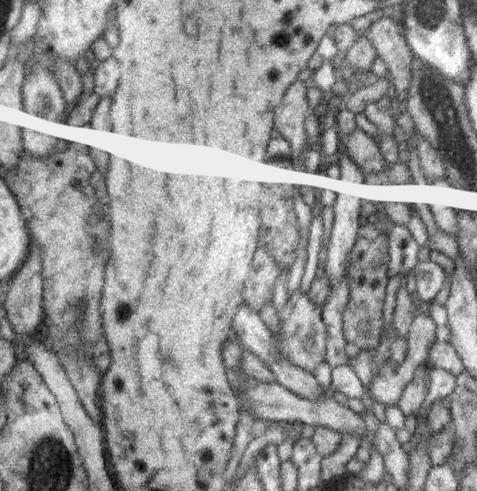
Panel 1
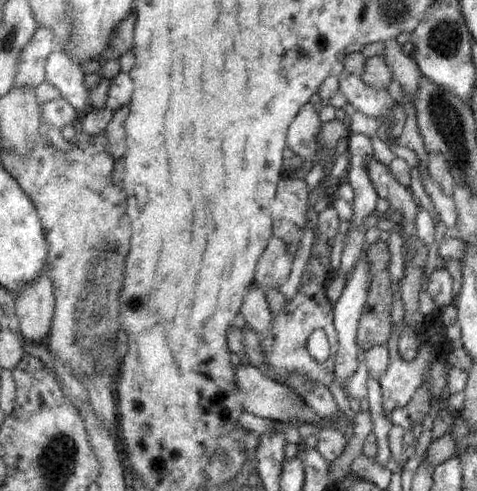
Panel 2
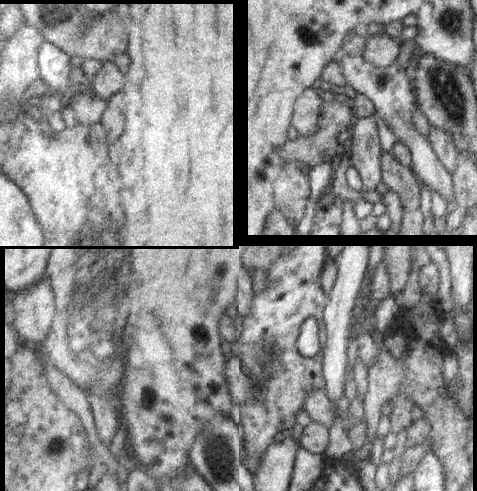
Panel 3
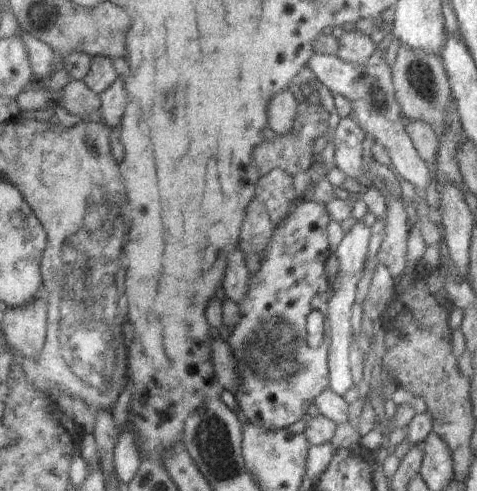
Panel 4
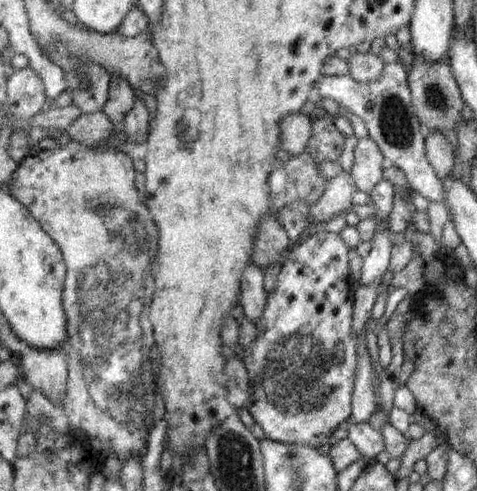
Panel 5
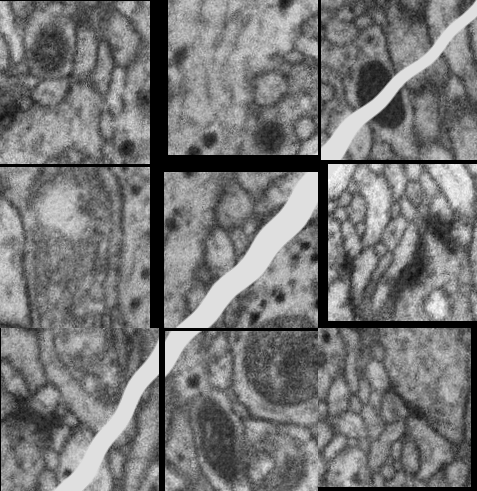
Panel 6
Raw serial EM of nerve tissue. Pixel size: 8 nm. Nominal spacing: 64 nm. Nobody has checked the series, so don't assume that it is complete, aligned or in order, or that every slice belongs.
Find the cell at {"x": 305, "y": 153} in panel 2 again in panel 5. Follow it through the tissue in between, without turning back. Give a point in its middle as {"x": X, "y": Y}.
{"x": 297, "y": 130}

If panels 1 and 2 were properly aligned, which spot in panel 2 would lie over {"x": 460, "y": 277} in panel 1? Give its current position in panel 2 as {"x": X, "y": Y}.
{"x": 472, "y": 286}

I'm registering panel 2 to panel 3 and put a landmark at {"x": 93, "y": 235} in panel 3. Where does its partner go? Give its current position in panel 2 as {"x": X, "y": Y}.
{"x": 104, "y": 241}

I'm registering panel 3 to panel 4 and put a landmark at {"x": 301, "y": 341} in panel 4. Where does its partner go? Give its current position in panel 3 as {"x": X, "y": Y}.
{"x": 297, "y": 348}

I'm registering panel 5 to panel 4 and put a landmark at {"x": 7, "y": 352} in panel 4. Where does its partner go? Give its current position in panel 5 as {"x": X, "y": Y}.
{"x": 31, "y": 383}

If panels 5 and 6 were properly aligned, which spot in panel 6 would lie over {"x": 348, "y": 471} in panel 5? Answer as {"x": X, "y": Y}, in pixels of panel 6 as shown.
{"x": 327, "y": 450}

